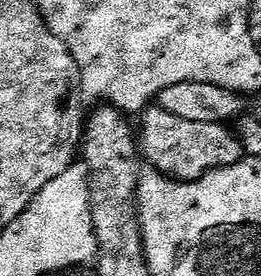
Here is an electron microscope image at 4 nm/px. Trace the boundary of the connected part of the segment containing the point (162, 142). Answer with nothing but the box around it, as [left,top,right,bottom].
[140,105,244,181]

